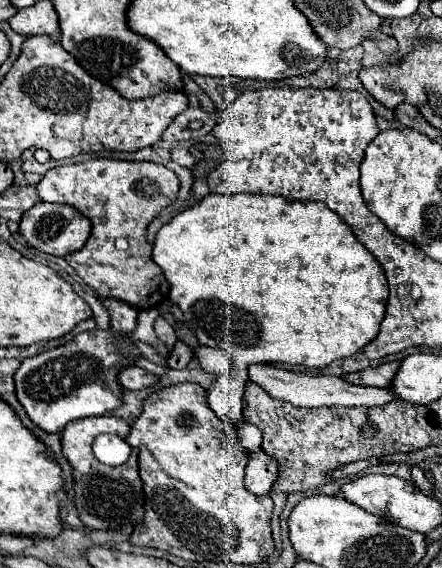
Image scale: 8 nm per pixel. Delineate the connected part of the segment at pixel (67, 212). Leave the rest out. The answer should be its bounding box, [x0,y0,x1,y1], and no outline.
[18,202,92,256]

